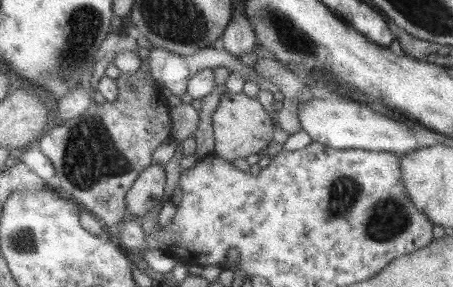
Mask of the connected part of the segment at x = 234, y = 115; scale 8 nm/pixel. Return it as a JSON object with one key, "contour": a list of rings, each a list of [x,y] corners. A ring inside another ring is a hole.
{"contour":[[[228,90],[222,92],[216,110],[211,116],[213,132],[213,154],[232,162],[235,158],[245,159],[248,154],[258,154],[258,150],[267,148],[272,141],[272,128],[274,121],[255,98],[246,96],[243,92],[232,93]]]}

